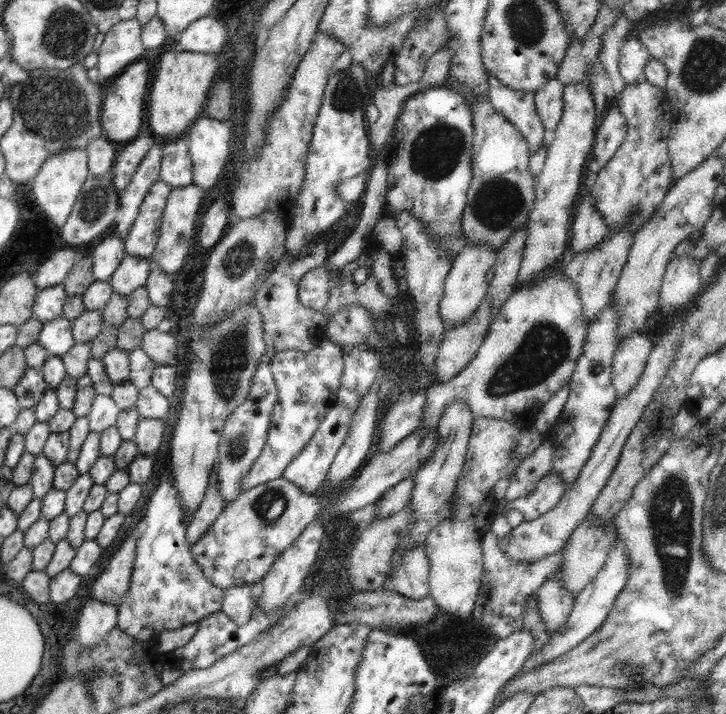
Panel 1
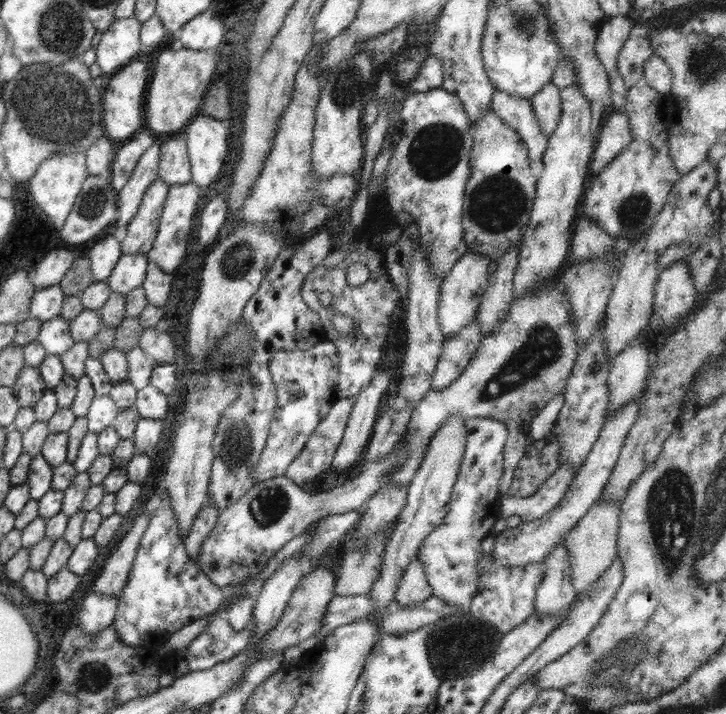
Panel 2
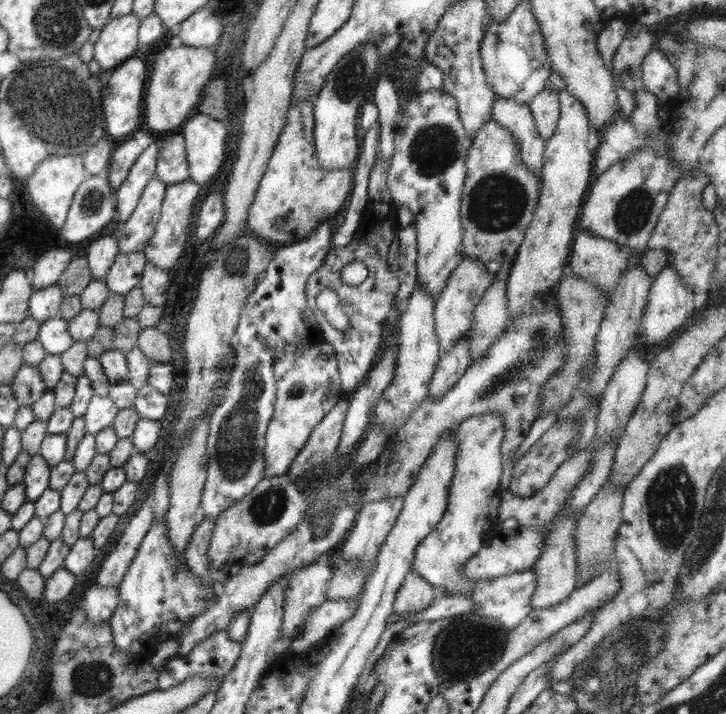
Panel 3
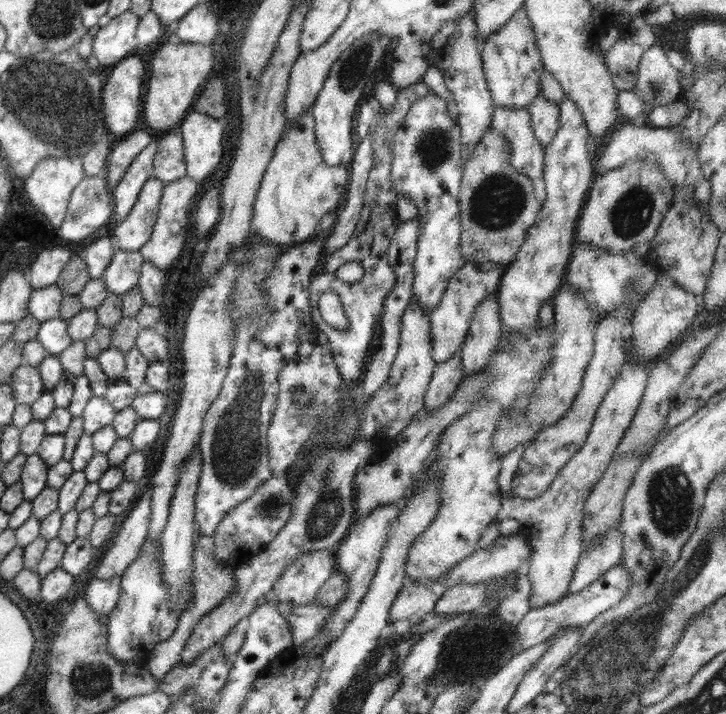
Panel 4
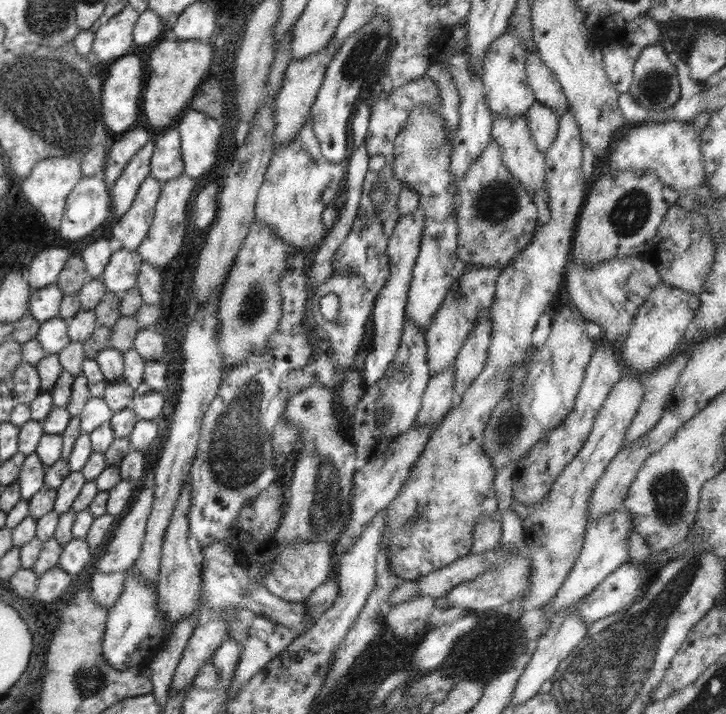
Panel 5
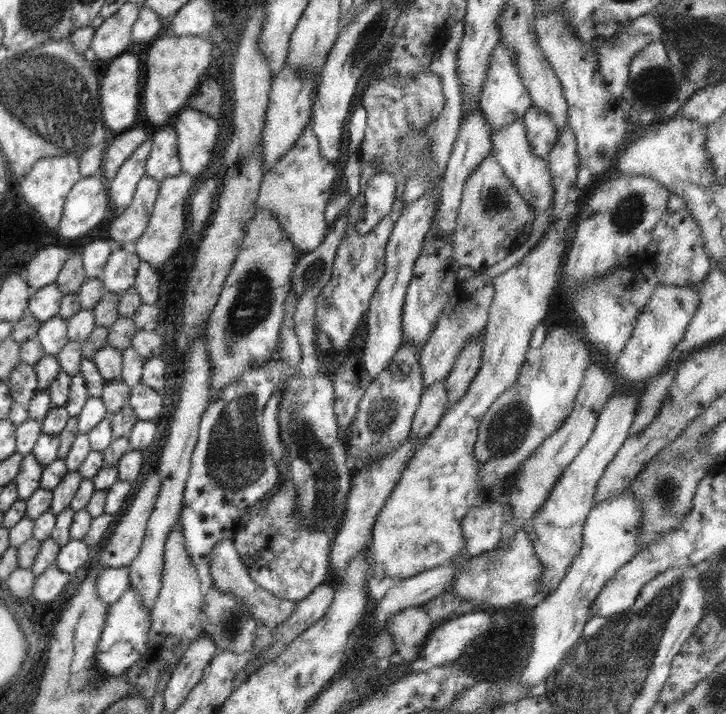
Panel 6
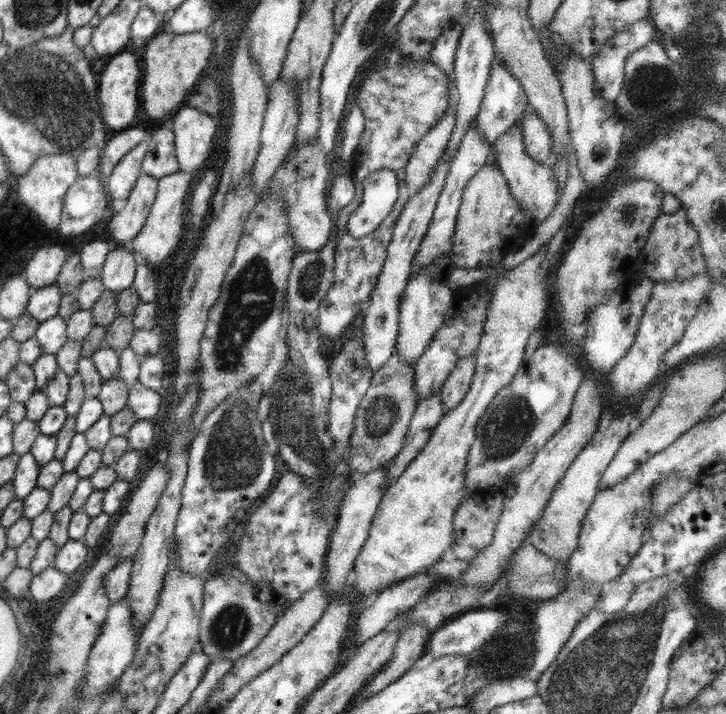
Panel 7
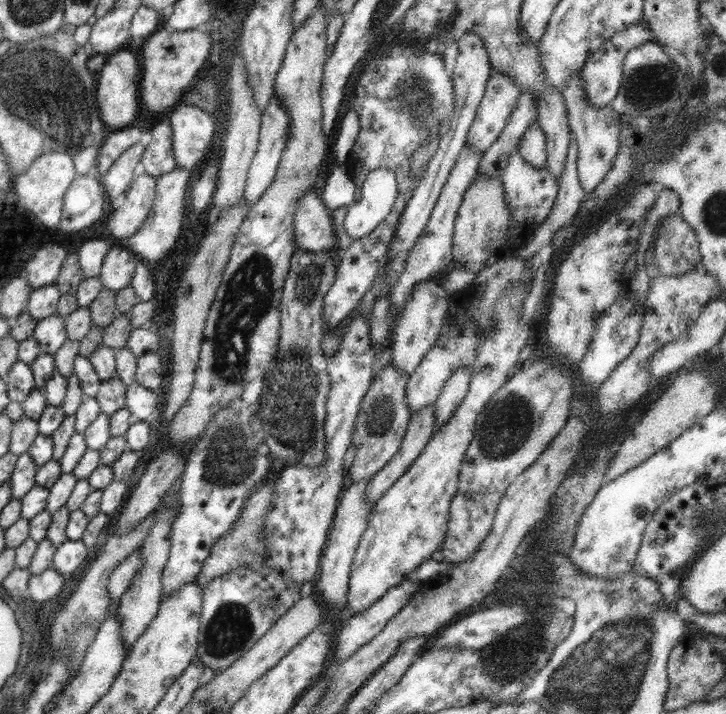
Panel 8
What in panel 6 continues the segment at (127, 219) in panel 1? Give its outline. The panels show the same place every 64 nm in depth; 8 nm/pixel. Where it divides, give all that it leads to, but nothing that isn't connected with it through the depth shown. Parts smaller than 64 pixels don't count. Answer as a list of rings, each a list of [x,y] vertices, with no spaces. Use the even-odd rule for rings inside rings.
[[[145,140],[142,143],[106,185],[108,198],[115,211],[128,208],[140,178],[146,175],[146,162],[151,154],[153,143],[152,140]]]

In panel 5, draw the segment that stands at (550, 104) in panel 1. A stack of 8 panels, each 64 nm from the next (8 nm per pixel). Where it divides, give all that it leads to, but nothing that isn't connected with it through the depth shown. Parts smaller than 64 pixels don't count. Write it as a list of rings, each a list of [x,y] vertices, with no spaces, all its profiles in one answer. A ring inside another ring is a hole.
[[[534,101],[525,115],[538,151],[545,154],[558,132],[559,118],[556,111],[552,111],[552,108]]]

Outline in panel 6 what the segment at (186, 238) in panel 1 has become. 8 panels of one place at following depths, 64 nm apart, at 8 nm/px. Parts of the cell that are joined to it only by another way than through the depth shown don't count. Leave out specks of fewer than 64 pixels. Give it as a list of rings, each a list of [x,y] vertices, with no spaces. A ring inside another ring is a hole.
[[[184,172],[159,181],[159,191],[148,226],[133,247],[133,251],[142,261],[158,267],[158,264],[166,262],[176,252],[176,248],[180,246],[180,234],[184,232],[186,226],[186,208],[193,192],[192,188],[194,188],[194,178]]]

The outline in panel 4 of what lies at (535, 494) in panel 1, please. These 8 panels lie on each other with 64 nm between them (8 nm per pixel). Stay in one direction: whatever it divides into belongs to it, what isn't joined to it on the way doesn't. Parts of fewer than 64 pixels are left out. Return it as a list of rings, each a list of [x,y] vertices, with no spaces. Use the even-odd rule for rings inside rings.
[[[628,358],[620,374],[614,379],[612,387],[606,391],[592,428],[580,450],[556,473],[550,487],[535,500],[525,500],[513,493],[501,498],[501,510],[498,521],[516,520],[521,525],[522,534],[530,539],[533,554],[524,566],[528,579],[532,583],[529,605],[531,608],[545,607],[562,599],[568,592],[568,584],[583,554],[583,507],[587,496],[598,483],[598,479],[610,461],[614,458],[616,447],[632,422],[636,409],[640,406],[647,385],[648,367]]]

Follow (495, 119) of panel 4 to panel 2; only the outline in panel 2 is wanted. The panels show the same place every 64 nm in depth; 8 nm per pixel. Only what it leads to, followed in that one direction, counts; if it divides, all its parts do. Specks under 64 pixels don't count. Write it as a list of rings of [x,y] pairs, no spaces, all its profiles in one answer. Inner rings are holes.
[[[494,89],[491,94],[491,109],[520,135],[528,150],[529,161],[540,159],[544,155],[548,138],[540,129],[531,99]]]

